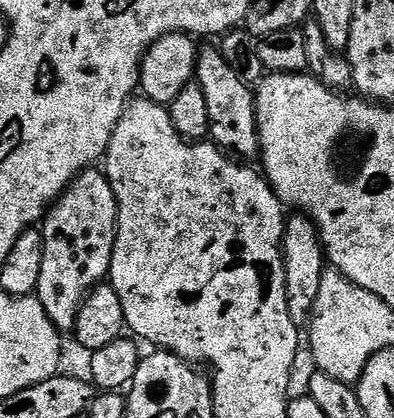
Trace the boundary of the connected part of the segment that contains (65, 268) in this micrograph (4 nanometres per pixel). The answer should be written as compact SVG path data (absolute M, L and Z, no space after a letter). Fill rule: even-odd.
M96 167L83 169L45 213L38 229L43 241L42 267L34 295L61 334L75 330L84 300L111 274L117 223L118 203L108 175Z

